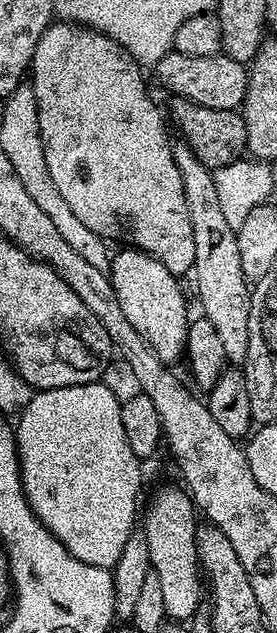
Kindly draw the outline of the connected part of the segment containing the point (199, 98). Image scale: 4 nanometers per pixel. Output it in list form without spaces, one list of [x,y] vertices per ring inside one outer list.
[[[168,52],[159,62],[152,65],[151,72],[157,75],[157,80],[173,92],[174,97],[190,100],[199,106],[211,106],[211,110],[237,110],[245,101],[249,73],[246,65],[235,62],[230,56],[218,54],[215,56],[196,56],[195,54],[179,54]]]

